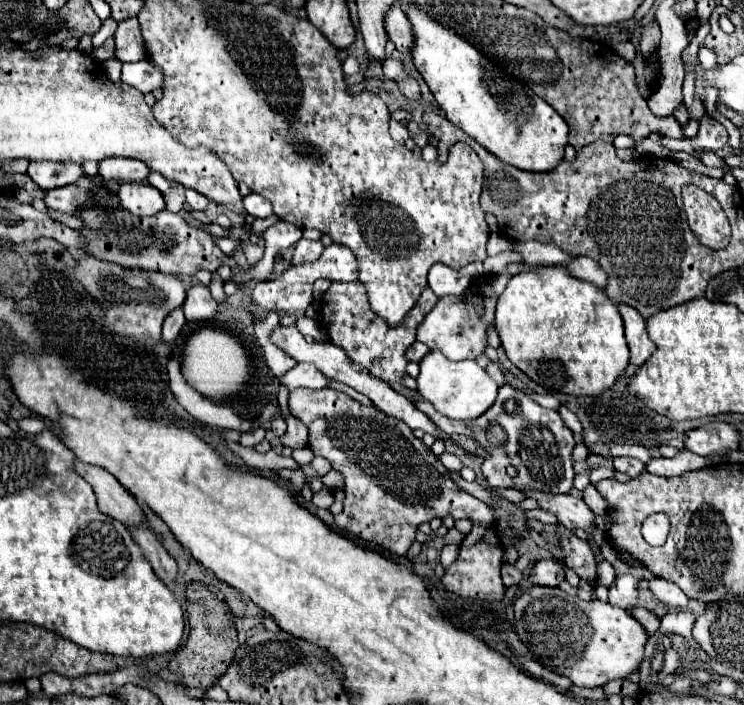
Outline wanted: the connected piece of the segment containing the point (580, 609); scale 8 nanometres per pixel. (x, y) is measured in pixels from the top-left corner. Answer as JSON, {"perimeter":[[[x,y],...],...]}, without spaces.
{"perimeter":[[[532,585],[512,603],[514,611],[514,631],[518,639],[528,645],[528,651],[532,657],[548,667],[550,671],[568,677],[578,687],[602,687],[612,679],[624,679],[632,671],[638,669],[642,657],[644,657],[644,643],[648,639],[642,625],[624,609],[614,607],[610,603],[602,603],[598,599],[592,601],[580,601],[578,597],[572,597],[558,587],[542,587]]]}

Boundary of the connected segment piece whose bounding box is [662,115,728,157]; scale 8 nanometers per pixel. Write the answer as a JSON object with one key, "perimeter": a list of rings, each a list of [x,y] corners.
{"perimeter":[[[704,115],[700,119],[700,133],[692,141],[678,141],[678,139],[662,137],[662,145],[664,147],[674,149],[674,151],[686,151],[686,153],[696,155],[696,157],[702,151],[716,151],[716,149],[720,149],[726,143],[728,143],[728,131],[726,131],[726,127],[722,127],[710,115]]]}

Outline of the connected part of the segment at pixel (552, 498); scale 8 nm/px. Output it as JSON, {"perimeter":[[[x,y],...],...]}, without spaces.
{"perimeter":[[[524,489],[524,493],[528,497],[538,499],[540,509],[554,513],[558,517],[558,523],[562,523],[566,529],[570,531],[580,529],[584,533],[590,533],[592,529],[596,529],[596,523],[594,523],[596,515],[582,499],[574,495],[544,495],[530,489]]]}

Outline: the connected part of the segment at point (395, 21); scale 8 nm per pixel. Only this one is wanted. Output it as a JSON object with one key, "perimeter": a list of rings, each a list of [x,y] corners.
{"perimeter":[[[394,3],[392,9],[388,9],[388,15],[384,17],[384,29],[388,33],[388,39],[396,45],[396,49],[400,53],[410,53],[412,29],[410,29],[406,15],[400,9],[400,3]]]}

